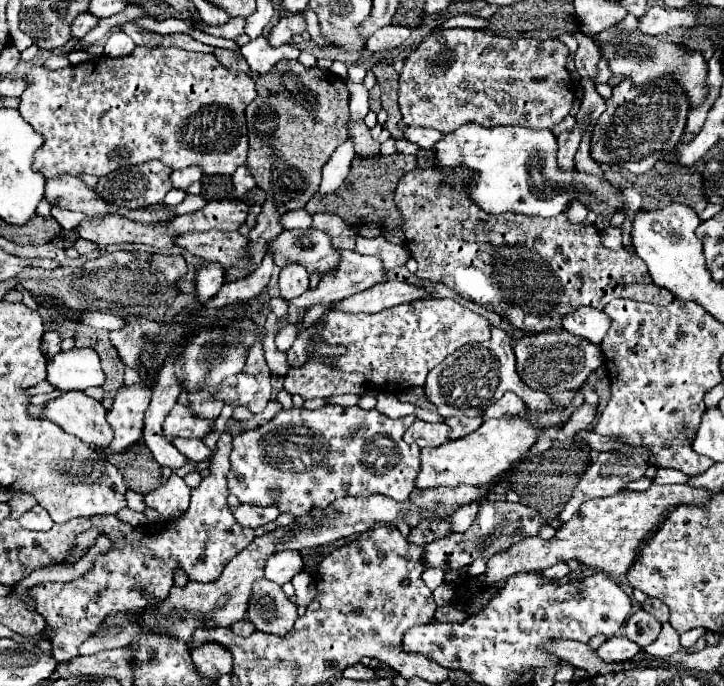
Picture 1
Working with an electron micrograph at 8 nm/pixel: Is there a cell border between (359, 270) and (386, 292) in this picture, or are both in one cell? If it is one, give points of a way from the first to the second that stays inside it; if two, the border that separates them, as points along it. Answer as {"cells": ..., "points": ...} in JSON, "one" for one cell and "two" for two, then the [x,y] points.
{"cells":"two","points":[[337,302],[361,293],[361,291],[373,288],[375,285],[386,283],[388,280]]}

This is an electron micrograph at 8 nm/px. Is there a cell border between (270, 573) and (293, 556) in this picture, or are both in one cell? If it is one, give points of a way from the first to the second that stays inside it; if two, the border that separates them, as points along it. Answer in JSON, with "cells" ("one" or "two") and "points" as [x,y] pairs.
{"cells":"one","points":[[281,563]]}

